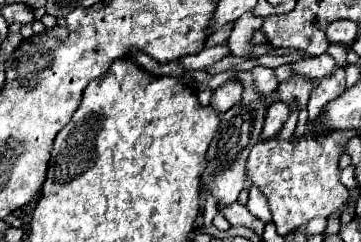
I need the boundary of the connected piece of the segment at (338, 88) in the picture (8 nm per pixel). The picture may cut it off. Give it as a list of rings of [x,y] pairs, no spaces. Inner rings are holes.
[[[337,68],[333,76],[327,76],[327,78],[321,78],[321,80],[315,80],[319,86],[315,86],[315,90],[311,92],[311,98],[309,98],[309,118],[315,120],[319,116],[319,110],[331,102],[333,98],[337,98],[343,90],[345,90],[345,70],[343,68]]]

